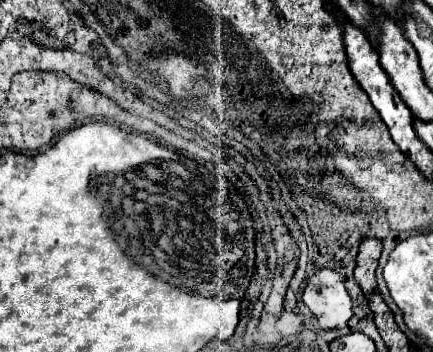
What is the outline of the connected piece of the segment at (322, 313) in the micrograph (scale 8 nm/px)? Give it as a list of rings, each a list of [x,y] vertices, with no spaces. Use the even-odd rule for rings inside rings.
[[[319,270],[309,278],[303,292],[303,302],[325,330],[343,328],[353,316],[353,302],[341,276],[333,270]]]

